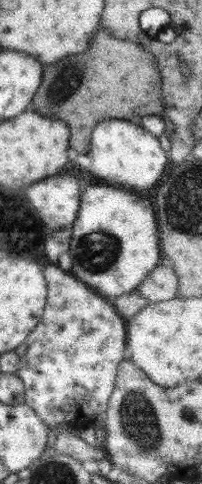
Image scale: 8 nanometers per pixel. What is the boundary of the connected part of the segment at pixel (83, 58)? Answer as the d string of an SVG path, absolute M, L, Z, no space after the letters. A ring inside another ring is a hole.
M103 27L97 30L89 46L84 54L67 56L58 63L46 65L41 78L42 84L33 96L31 105L34 106L34 112L42 116L53 116L67 124L70 129L69 148L74 148L79 154L89 150L93 128L100 121L108 119L139 121L143 116L161 115L163 111L161 76L157 70L156 59L151 52L139 44L121 40Z

